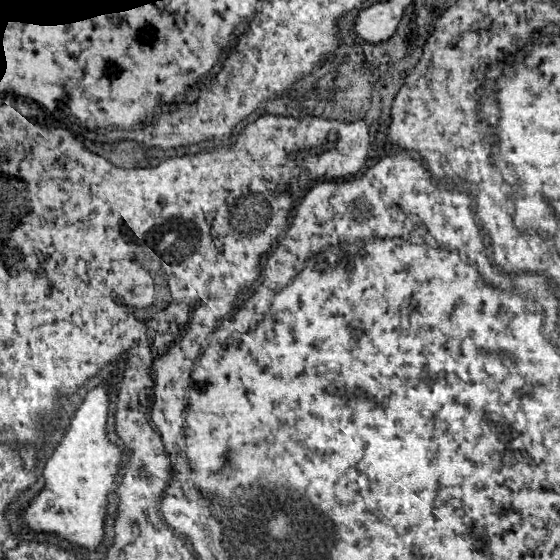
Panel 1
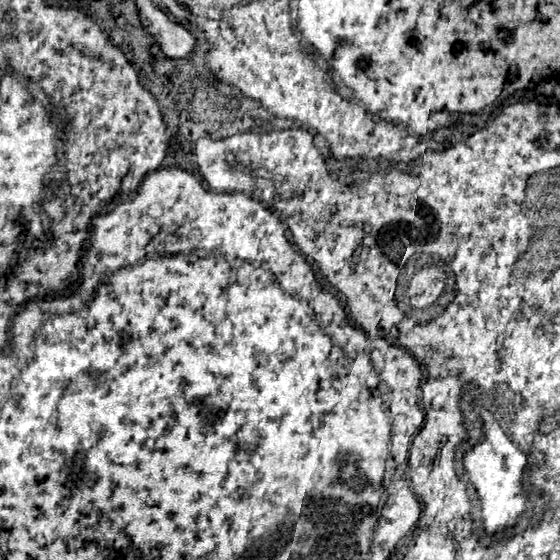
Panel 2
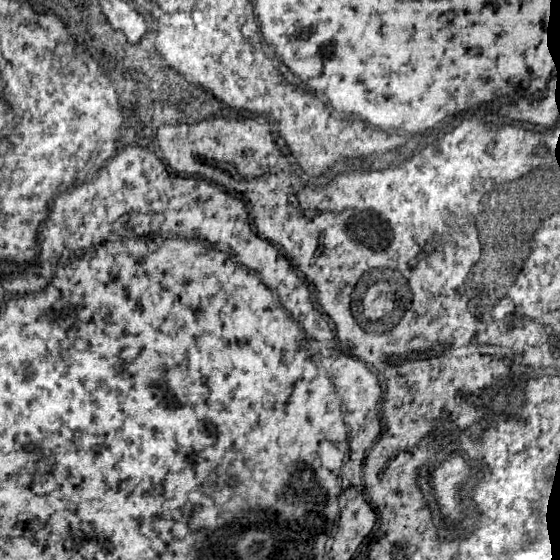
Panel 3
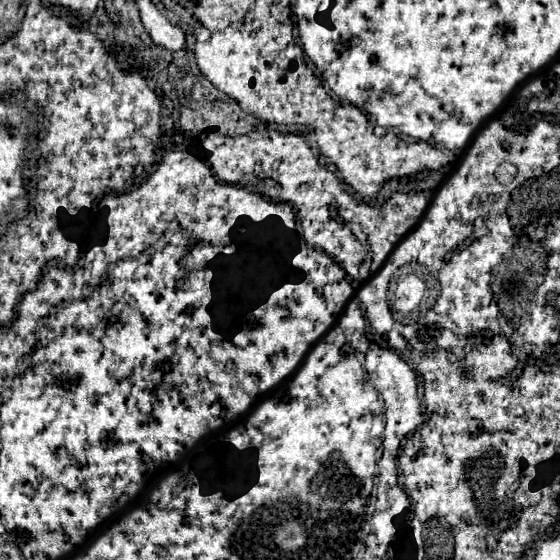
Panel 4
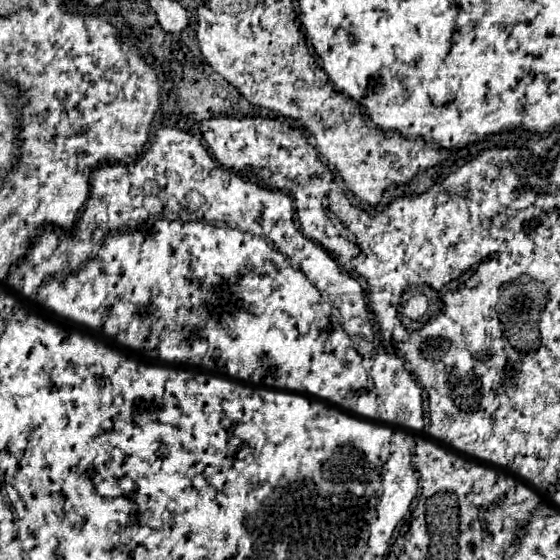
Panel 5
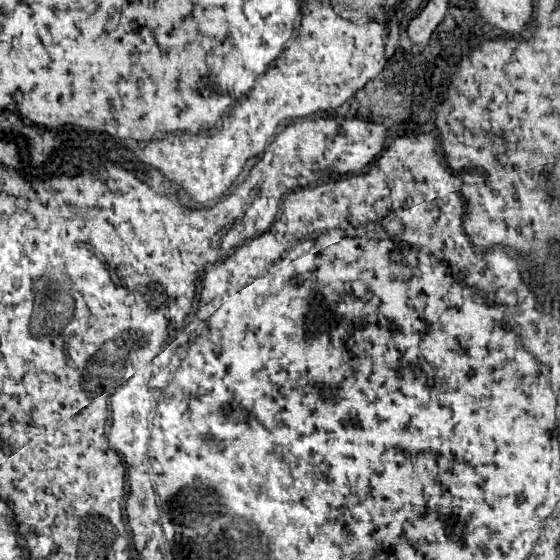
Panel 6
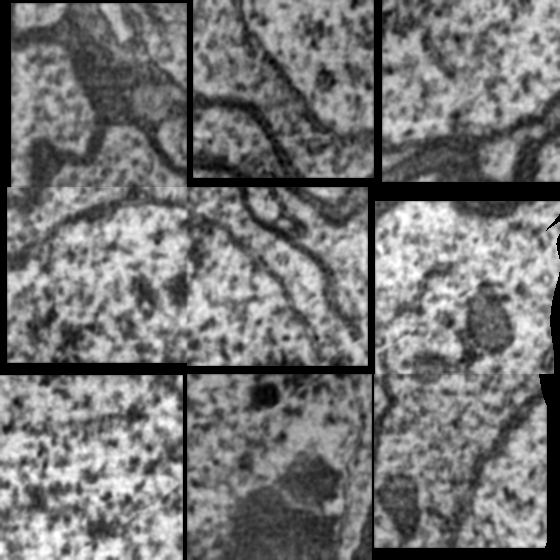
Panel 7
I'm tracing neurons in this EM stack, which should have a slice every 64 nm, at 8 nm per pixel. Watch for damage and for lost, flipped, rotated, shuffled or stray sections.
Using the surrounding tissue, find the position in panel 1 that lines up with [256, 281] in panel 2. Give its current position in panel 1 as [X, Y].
[318, 267]

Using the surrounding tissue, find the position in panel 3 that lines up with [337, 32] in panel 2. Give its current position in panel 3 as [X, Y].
[302, 19]

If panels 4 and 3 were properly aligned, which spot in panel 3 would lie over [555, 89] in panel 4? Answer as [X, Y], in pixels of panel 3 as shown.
[528, 102]

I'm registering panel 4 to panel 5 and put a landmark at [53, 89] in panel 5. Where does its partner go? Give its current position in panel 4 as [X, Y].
[47, 114]

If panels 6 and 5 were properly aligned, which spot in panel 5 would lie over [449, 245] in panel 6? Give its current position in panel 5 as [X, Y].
[100, 219]

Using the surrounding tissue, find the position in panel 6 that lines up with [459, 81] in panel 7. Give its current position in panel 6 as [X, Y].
[82, 81]

